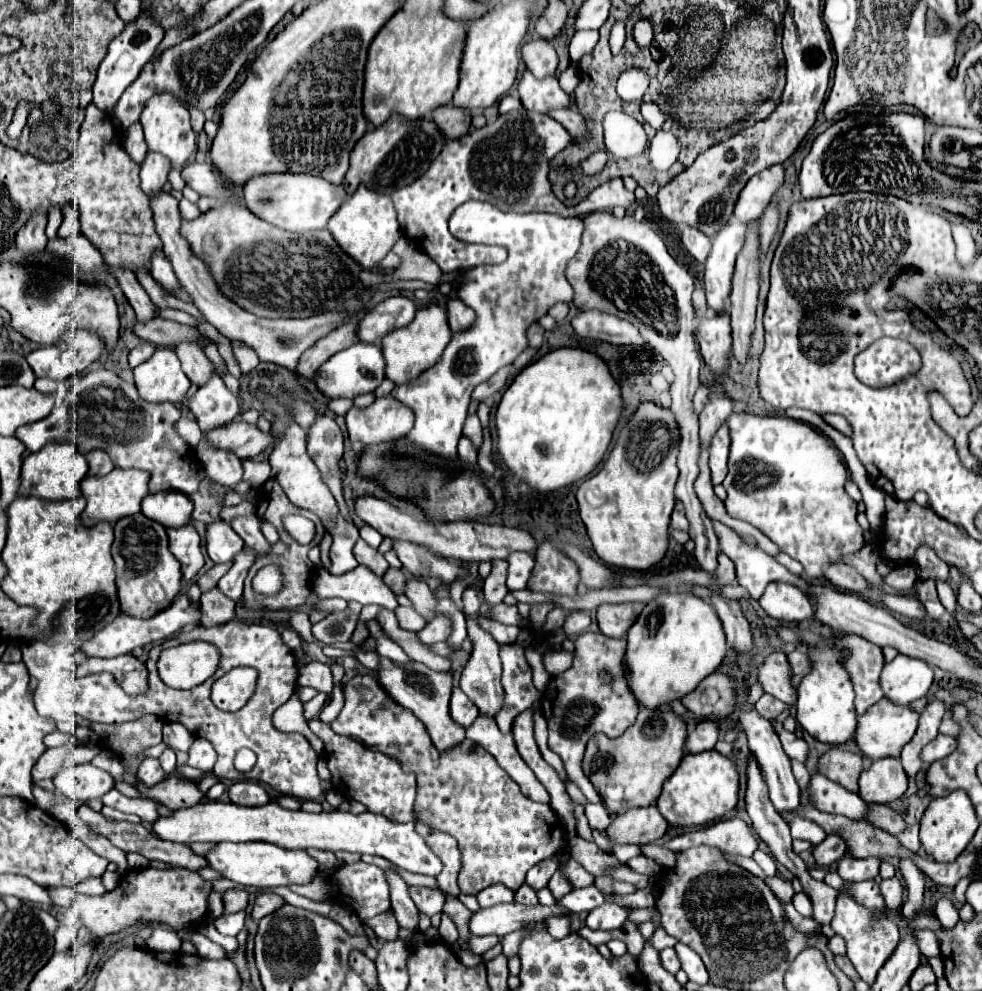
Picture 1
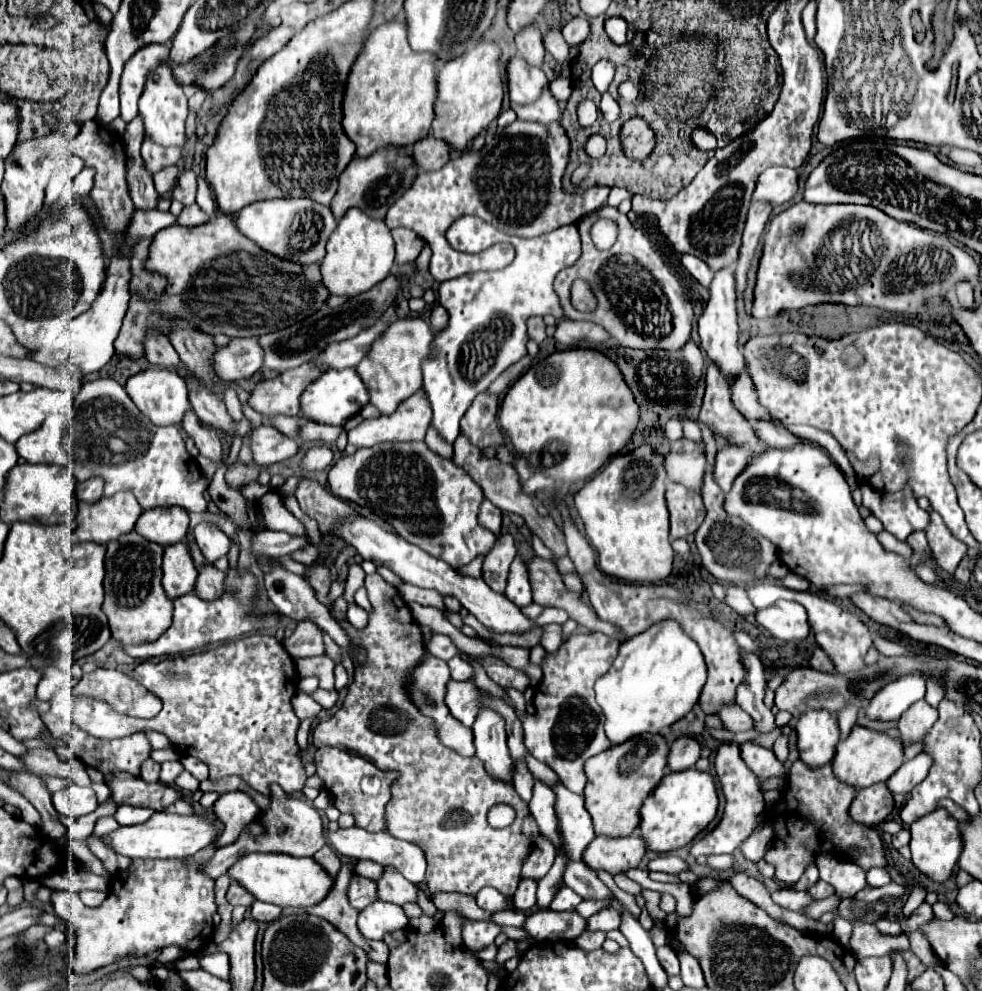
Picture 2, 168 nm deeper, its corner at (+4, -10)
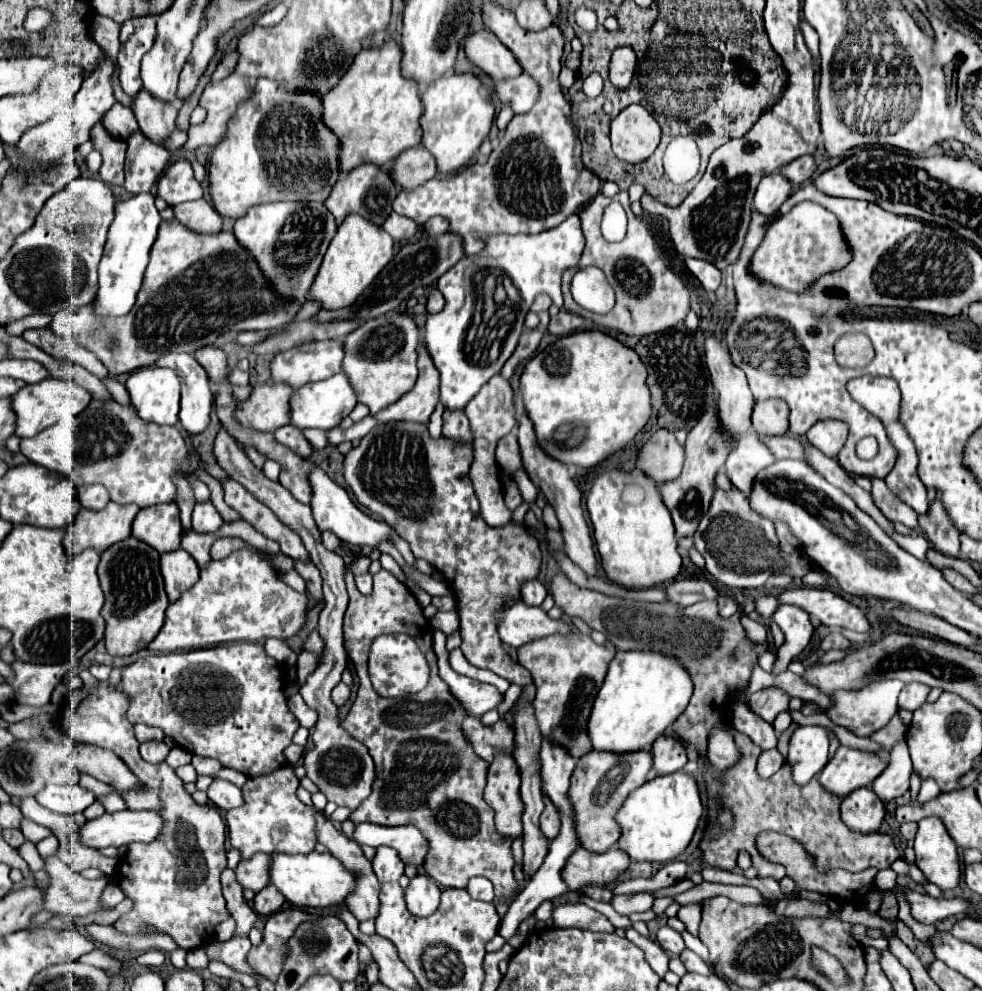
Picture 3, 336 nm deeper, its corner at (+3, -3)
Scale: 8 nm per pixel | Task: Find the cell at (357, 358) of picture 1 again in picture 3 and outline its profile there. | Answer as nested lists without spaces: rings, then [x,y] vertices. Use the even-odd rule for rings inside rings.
[[[344,373],[332,375],[330,379],[318,381],[318,383],[308,383],[306,387],[300,387],[292,393],[290,397],[290,423],[298,429],[322,429],[322,431],[330,431],[332,427],[336,427],[356,405],[354,399],[354,389],[350,387],[350,381],[346,379]]]

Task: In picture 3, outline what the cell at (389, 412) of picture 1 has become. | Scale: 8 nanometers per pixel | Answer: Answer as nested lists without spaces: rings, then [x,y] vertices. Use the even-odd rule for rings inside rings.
[[[420,339],[418,343],[418,381],[414,389],[406,395],[402,395],[396,403],[386,407],[382,413],[376,415],[378,423],[388,423],[388,421],[416,421],[416,423],[428,423],[428,417],[432,415],[436,403],[438,403],[438,383],[440,375],[438,369],[434,367],[432,357],[426,351],[424,341]]]

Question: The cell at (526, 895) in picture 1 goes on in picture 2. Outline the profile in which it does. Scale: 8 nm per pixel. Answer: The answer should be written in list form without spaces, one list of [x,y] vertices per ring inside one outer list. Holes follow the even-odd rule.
[[[521,880],[517,892],[513,894],[515,910],[529,912],[531,908],[535,908],[535,890],[537,890],[537,884],[533,884],[531,880]]]

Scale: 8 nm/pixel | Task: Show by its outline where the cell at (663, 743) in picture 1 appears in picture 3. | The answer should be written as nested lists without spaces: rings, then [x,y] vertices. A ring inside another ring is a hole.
[[[590,751],[578,759],[578,765],[570,777],[568,799],[574,811],[574,829],[578,843],[590,853],[606,853],[616,845],[620,837],[620,827],[614,821],[614,815],[626,801],[626,797],[646,783],[648,771],[652,767],[650,751],[634,751],[626,755],[618,753],[600,753]]]

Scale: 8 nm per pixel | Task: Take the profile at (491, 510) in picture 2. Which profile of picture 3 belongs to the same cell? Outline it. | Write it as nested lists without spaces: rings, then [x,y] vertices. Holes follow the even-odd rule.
[[[494,375],[494,379],[490,379],[490,383],[486,383],[486,387],[482,387],[482,391],[478,391],[478,395],[474,395],[474,399],[470,399],[470,403],[464,407],[466,417],[470,421],[470,431],[474,437],[474,463],[470,467],[470,479],[472,479],[476,497],[480,501],[484,521],[494,527],[506,525],[512,519],[512,511],[504,503],[504,483],[500,479],[498,463],[494,455],[498,441],[504,435],[508,435],[516,425],[512,397],[514,397],[514,391],[510,383],[502,379],[502,375]]]

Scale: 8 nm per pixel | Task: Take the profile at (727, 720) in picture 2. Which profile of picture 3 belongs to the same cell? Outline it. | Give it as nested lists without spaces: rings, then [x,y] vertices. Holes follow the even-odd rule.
[[[766,687],[748,695],[750,709],[770,723],[778,713],[788,711],[788,701],[790,701],[790,695],[780,687]]]

